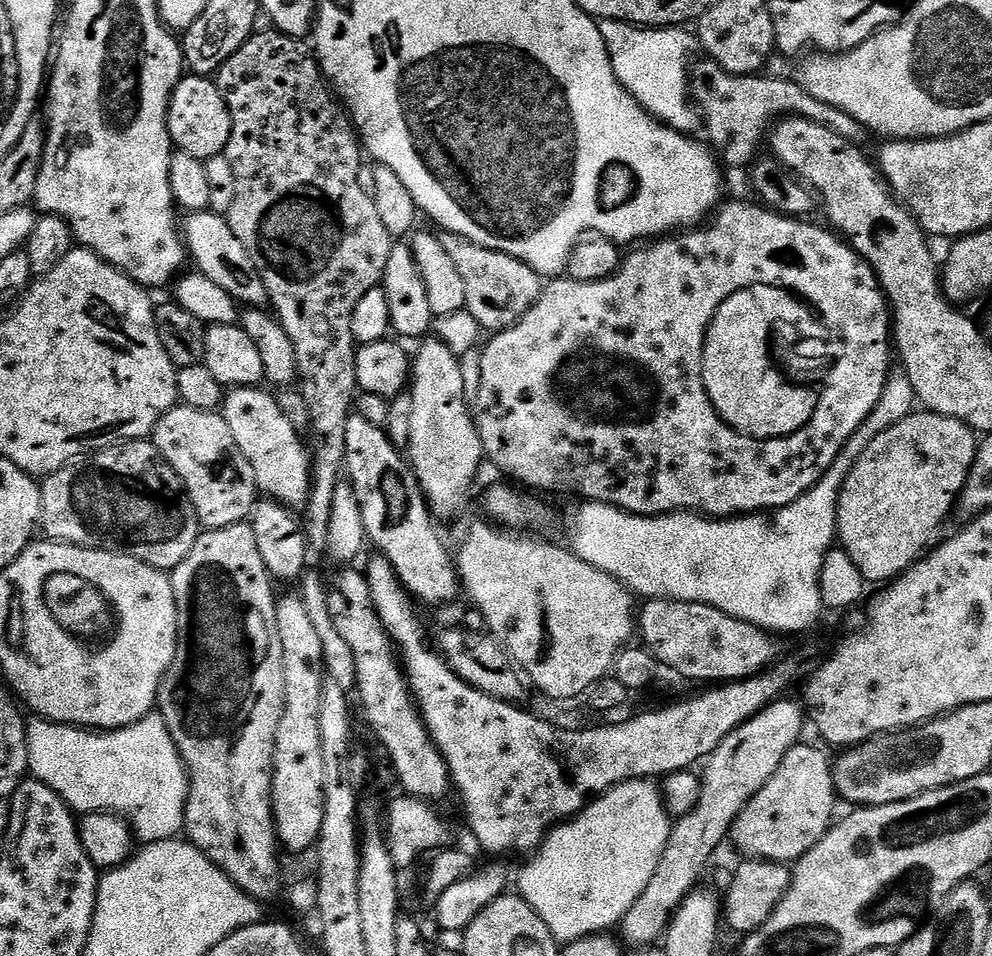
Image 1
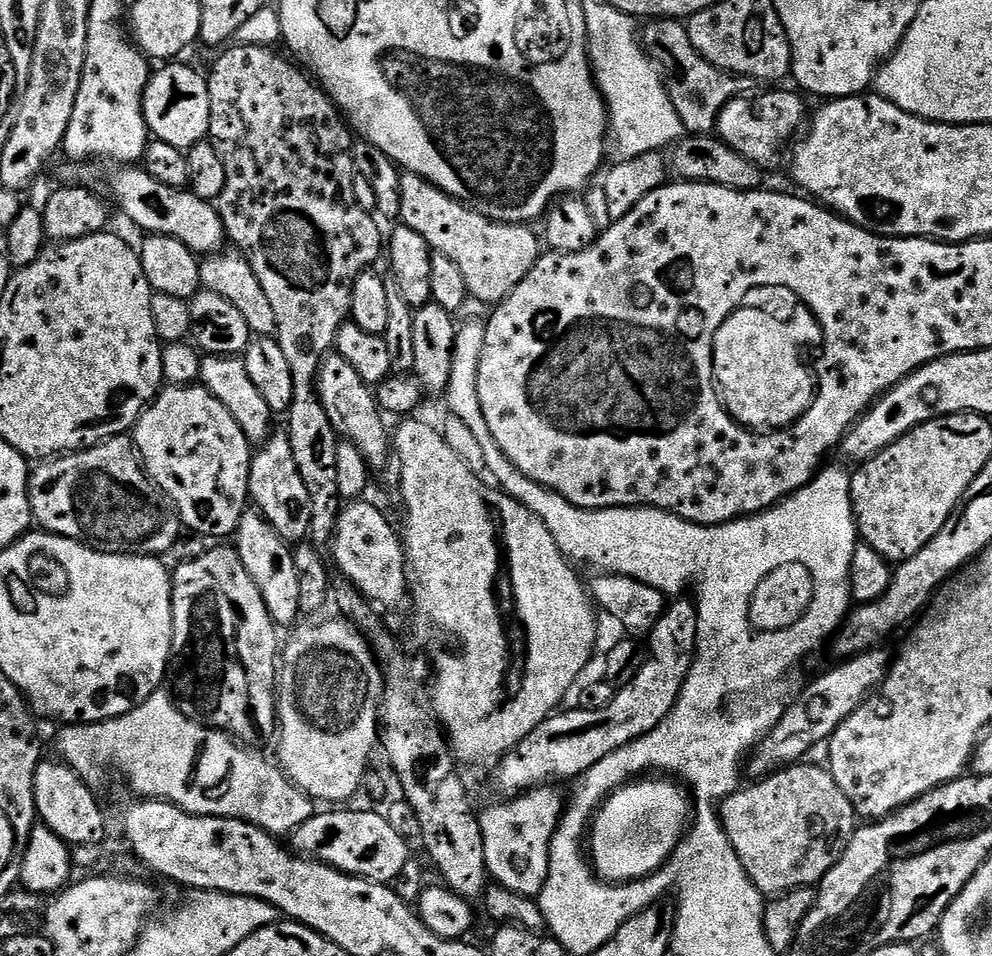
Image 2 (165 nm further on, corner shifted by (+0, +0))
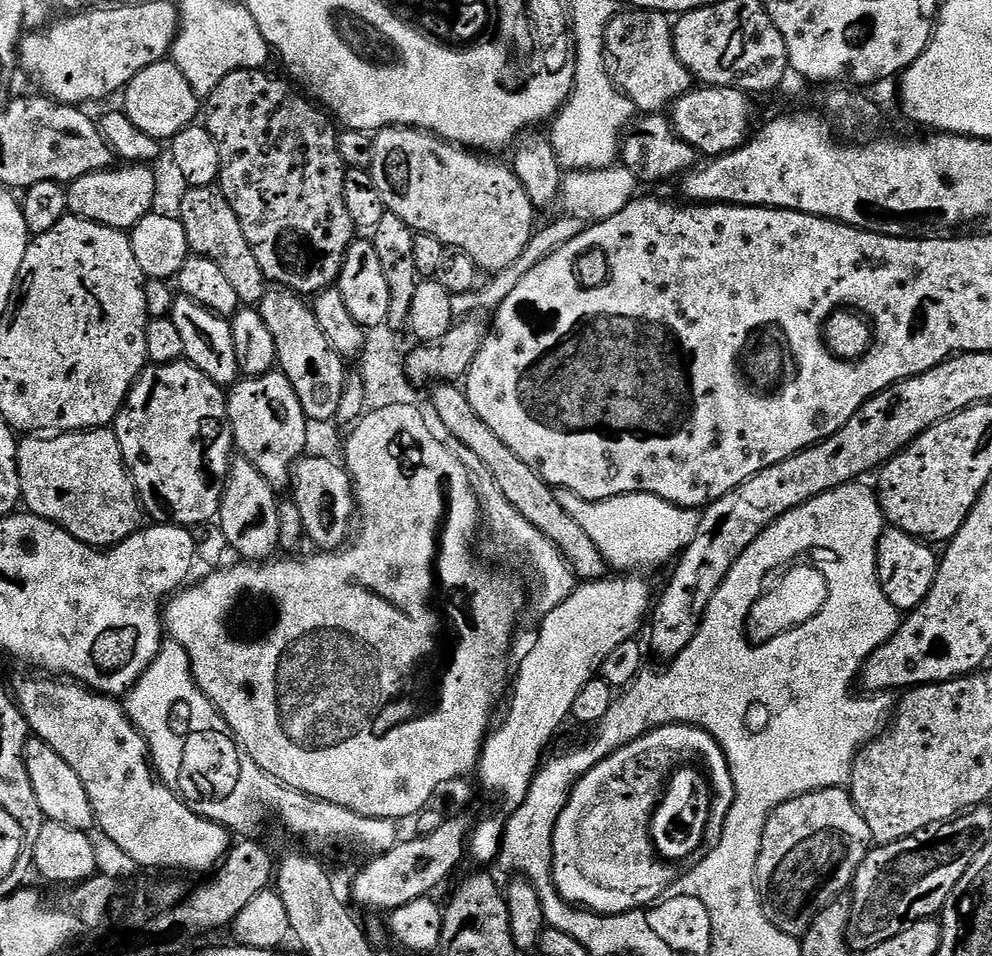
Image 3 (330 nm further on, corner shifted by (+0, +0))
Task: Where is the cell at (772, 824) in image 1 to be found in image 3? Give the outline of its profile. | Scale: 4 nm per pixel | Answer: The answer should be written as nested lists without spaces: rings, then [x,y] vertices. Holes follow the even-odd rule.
[[[843,787],[839,788],[823,788],[817,792],[807,792],[801,796],[796,796],[792,800],[787,800],[786,803],[780,804],[772,813],[768,816],[763,832],[761,834],[761,842],[759,844],[759,852],[756,858],[756,893],[760,896],[760,905],[762,910],[766,914],[766,918],[772,923],[772,925],[778,930],[782,930],[788,936],[799,937],[801,934],[807,932],[808,927],[812,924],[812,918],[820,911],[822,907],[822,901],[818,897],[812,896],[832,875],[835,874],[839,868],[848,868],[848,870],[854,870],[857,866],[863,862],[865,856],[870,851],[870,837],[868,834],[868,827],[866,822],[862,818],[862,814],[854,806],[851,795]]]

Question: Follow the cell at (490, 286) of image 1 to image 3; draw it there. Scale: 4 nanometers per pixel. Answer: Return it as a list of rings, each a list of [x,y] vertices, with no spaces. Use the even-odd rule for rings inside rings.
[[[381,128],[375,133],[372,145],[374,158],[370,171],[374,186],[378,186],[378,194],[382,194],[384,207],[397,215],[414,233],[425,232],[438,238],[445,249],[455,250],[459,255],[471,258],[484,274],[506,270],[518,259],[518,254],[526,250],[526,242],[530,242],[534,231],[534,209],[530,198],[526,198],[526,190],[520,177],[509,165],[507,168],[494,161],[497,159],[491,155],[477,154],[450,144],[430,132],[420,131],[419,128]]]

